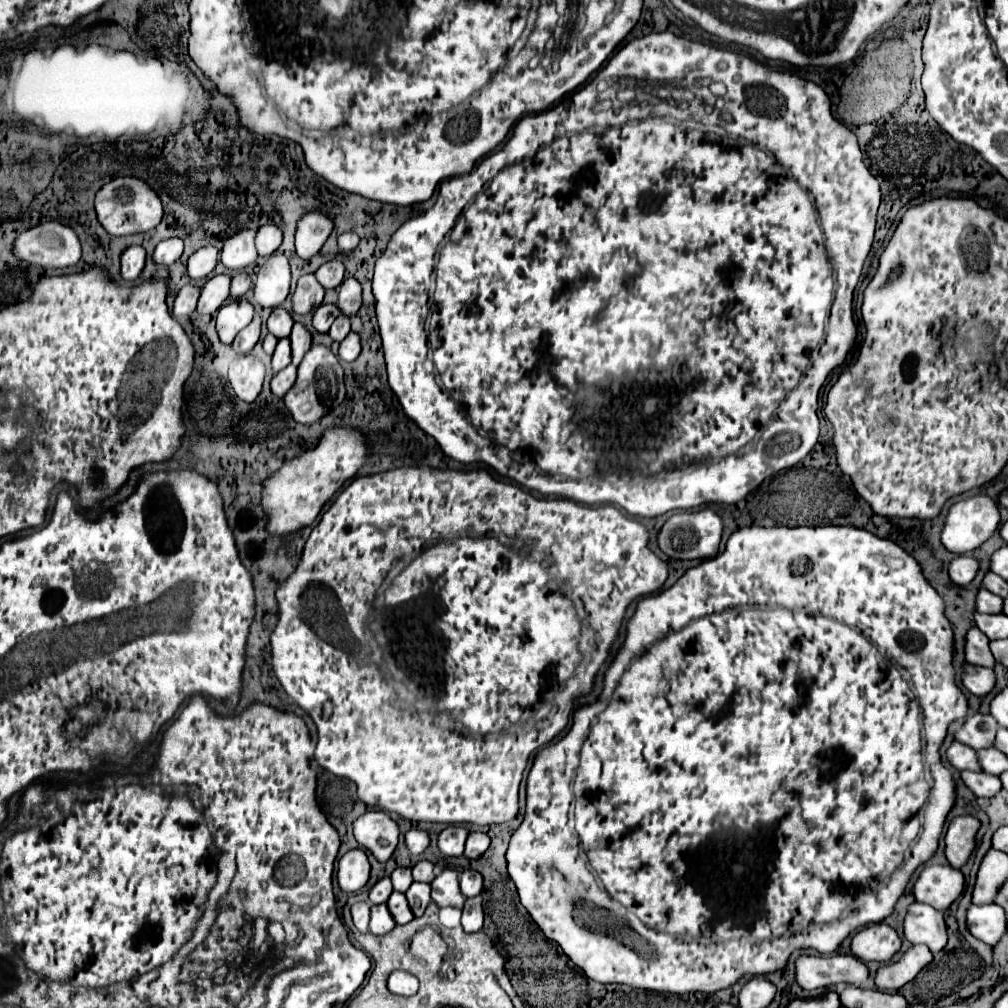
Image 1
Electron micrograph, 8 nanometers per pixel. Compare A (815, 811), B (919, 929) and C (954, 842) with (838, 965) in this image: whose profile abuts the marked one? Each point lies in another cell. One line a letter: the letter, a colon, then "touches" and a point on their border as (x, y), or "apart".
A: touches (826, 954)
B: apart
C: apart

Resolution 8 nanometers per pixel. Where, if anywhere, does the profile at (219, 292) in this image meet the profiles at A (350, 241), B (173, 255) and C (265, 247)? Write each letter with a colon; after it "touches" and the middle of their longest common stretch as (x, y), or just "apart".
A: apart
B: apart
C: apart

